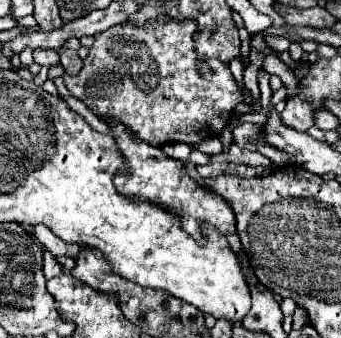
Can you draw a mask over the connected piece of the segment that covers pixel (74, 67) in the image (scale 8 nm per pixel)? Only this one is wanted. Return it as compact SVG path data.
M59 49L61 53L61 65L67 75L77 75L79 69L83 69L83 59L73 49Z

